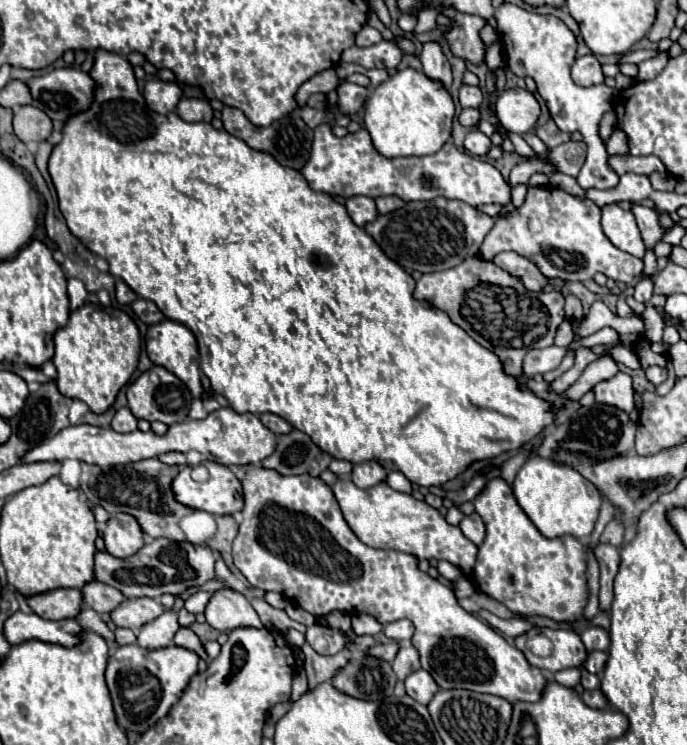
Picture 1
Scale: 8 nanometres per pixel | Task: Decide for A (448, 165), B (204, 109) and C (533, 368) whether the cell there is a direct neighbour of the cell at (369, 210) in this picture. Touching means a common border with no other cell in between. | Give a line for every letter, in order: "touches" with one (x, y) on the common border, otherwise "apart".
A: touches (360, 194)
B: apart
C: apart

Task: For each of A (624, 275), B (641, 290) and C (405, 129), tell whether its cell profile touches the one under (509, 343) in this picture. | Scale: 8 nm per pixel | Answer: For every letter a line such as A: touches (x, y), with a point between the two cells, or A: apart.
A: touches (483, 258)
B: apart
C: apart

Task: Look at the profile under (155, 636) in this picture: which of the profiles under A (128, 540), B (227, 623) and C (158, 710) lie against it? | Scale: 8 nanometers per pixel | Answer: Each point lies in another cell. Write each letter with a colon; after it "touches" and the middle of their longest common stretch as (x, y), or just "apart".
A: apart
B: apart
C: touches (152, 648)

